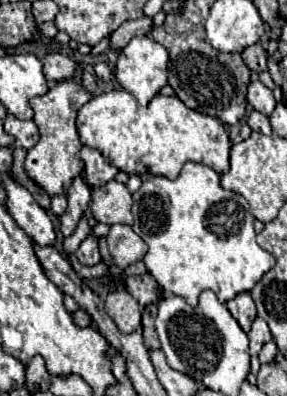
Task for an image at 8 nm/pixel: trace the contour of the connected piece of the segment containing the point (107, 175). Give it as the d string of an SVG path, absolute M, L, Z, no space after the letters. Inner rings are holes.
M84 146L78 156L84 162L84 178L90 186L104 186L106 182L110 182L118 174L118 168L106 164L102 154L94 148Z

